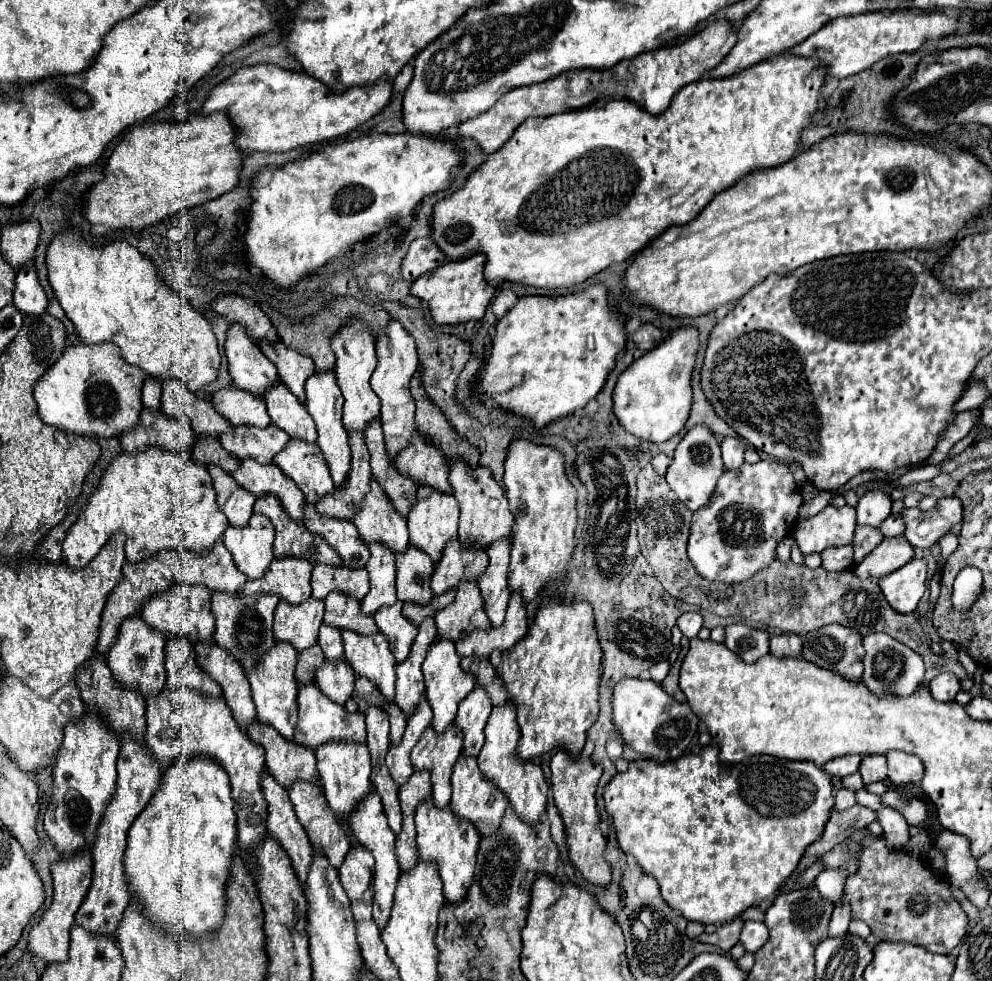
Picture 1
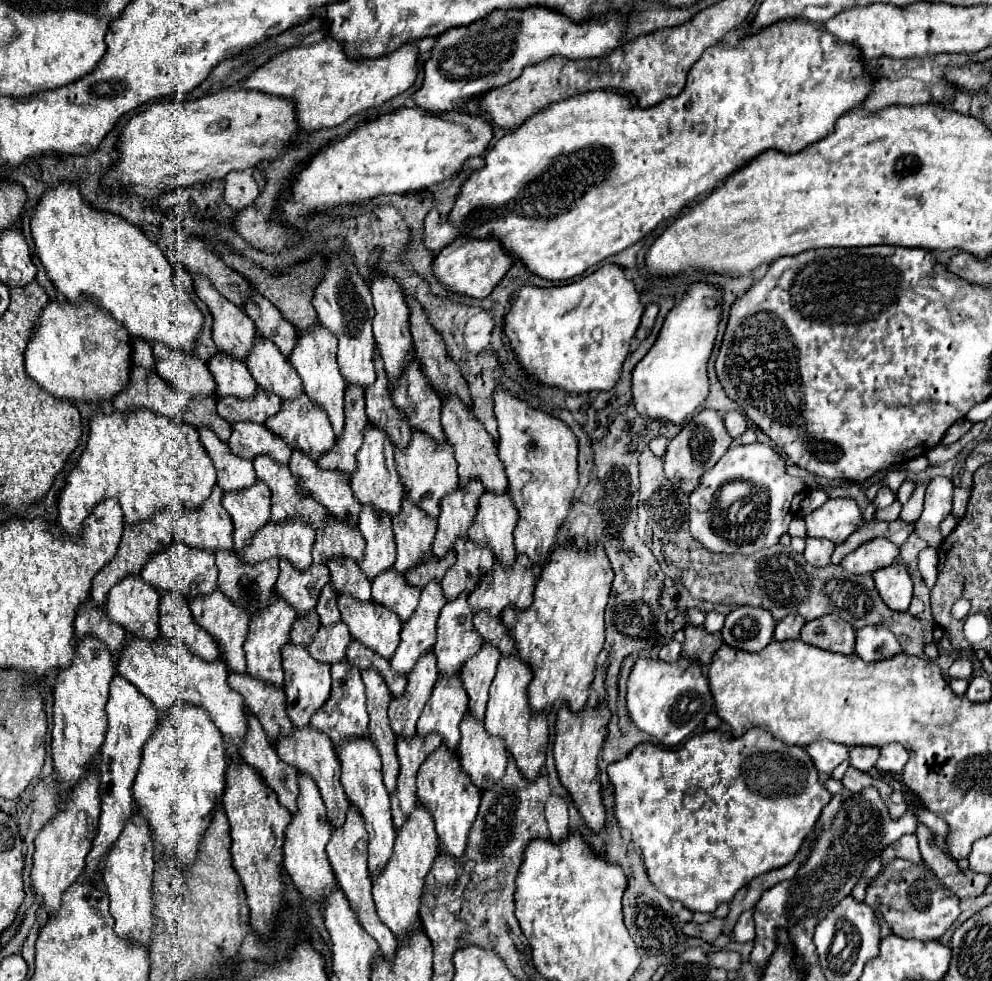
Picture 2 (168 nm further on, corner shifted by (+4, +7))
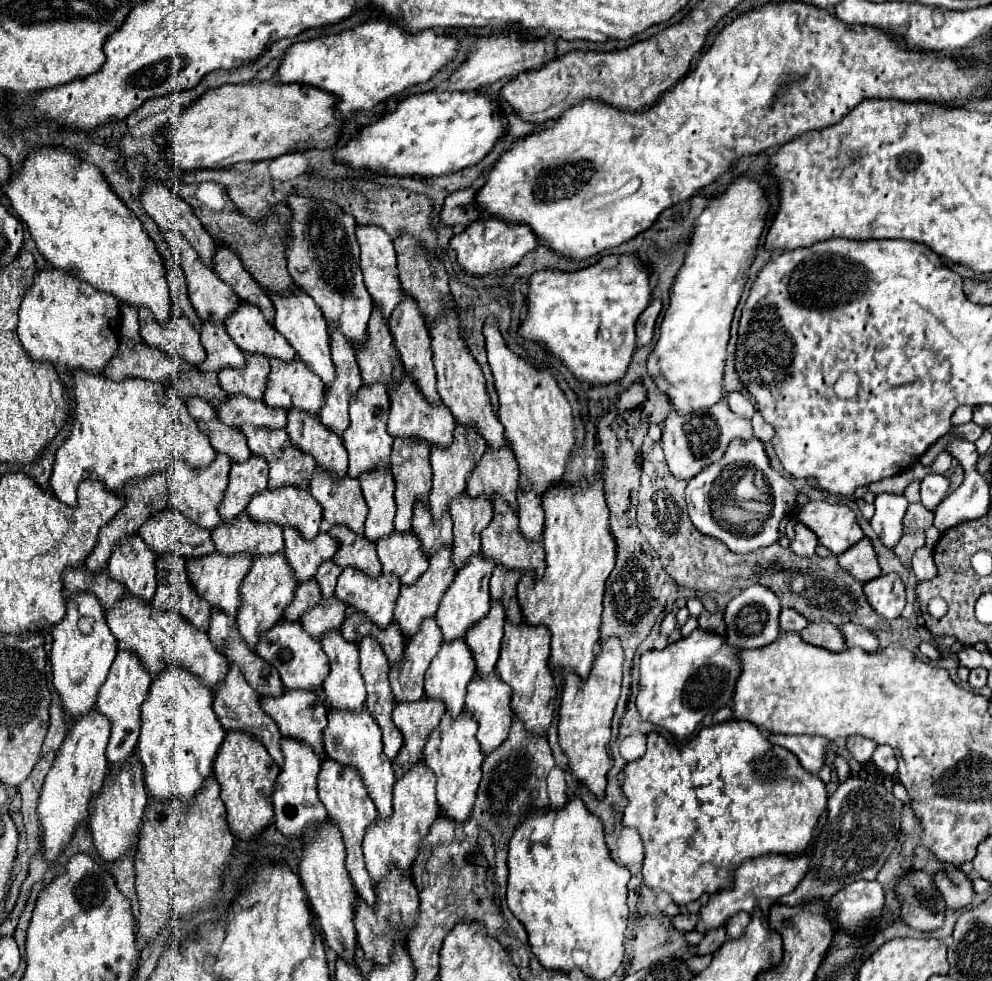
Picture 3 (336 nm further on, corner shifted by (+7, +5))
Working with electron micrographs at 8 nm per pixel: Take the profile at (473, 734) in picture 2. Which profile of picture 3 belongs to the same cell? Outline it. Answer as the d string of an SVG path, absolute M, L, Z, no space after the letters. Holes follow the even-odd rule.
M494 672L488 678L474 678L468 684L468 694L466 694L466 706L464 708L466 708L466 712L470 712L472 720L478 722L476 740L480 742L482 754L484 756L492 754L500 746L500 742L504 742L504 738L508 736L508 730L510 730L510 722L512 722L510 686L504 686L504 682L500 682Z

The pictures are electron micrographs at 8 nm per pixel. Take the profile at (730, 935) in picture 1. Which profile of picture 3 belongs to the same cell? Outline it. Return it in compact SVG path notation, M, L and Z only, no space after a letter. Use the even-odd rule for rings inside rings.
M684 912L684 914L678 914L676 918L672 918L672 924L674 924L676 930L680 930L680 932L686 934L686 932L696 930L698 920L700 920L698 914L688 914L688 912Z

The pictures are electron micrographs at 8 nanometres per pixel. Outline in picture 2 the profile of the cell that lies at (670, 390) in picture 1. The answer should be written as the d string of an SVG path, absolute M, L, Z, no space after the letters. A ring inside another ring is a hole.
M695 282L665 316L653 348L633 370L633 400L641 416L665 418L681 424L709 396L707 360L713 354L721 320L721 290L715 284Z

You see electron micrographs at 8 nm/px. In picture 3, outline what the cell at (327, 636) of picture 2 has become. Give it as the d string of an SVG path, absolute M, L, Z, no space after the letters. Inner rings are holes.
M332 598L332 602L318 602L304 618L300 620L302 628L316 640L320 640L328 630L340 630L342 622L346 618L346 606L338 598Z

